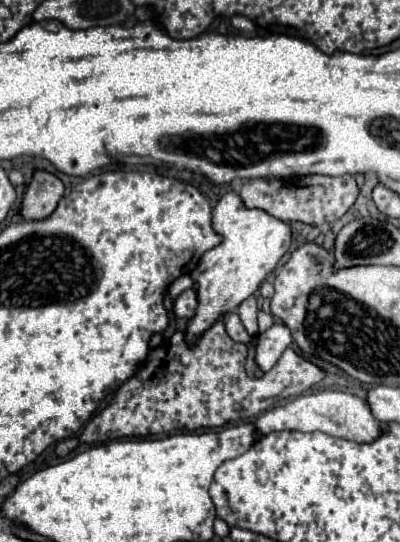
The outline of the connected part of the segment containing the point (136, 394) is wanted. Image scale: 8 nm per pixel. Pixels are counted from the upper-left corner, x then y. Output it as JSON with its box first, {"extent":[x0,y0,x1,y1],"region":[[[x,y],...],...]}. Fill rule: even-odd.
{"extent":[56,320,326,456],"region":[[[218,320],[196,342],[194,348],[186,346],[182,332],[176,332],[168,342],[166,352],[164,348],[150,352],[146,364],[140,366],[138,372],[118,388],[112,402],[88,422],[82,436],[78,440],[62,440],[56,446],[56,454],[66,456],[80,442],[102,444],[122,436],[142,438],[148,434],[156,436],[174,430],[218,428],[240,418],[254,418],[258,412],[272,408],[278,400],[310,390],[326,376],[320,366],[288,348],[276,366],[262,376],[262,380],[252,380],[245,372],[247,353],[245,344],[234,342],[226,334],[224,320]]]}

